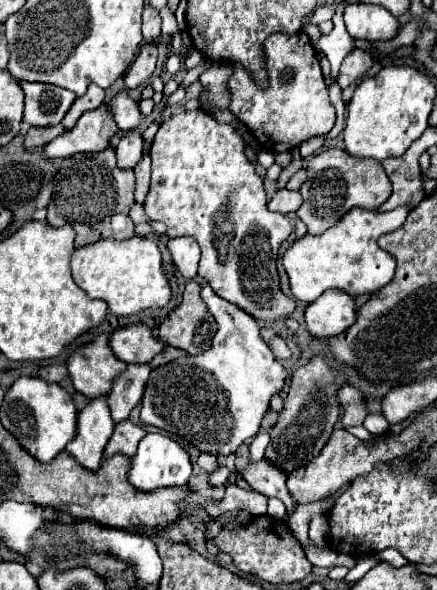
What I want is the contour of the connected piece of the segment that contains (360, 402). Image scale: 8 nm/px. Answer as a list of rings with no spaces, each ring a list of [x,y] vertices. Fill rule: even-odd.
[[[344,386],[338,392],[338,400],[344,406],[342,425],[345,429],[363,424],[364,418],[368,416],[368,408],[364,402],[364,396],[354,386]]]

